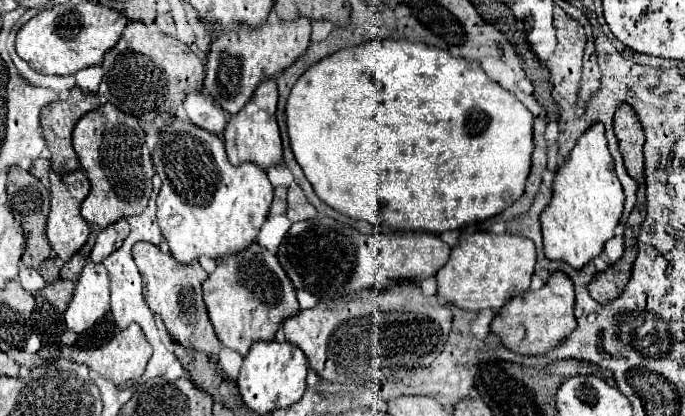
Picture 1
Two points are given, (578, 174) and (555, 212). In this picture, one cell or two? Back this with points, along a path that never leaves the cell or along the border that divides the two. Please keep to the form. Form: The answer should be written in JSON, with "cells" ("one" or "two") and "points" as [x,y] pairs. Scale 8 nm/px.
{"cells":"one","points":[[565,207]]}

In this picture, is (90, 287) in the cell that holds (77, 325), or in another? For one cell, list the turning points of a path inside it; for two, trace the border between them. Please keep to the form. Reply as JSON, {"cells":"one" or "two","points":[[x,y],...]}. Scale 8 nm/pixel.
{"cells":"one","points":[[81,306]]}

